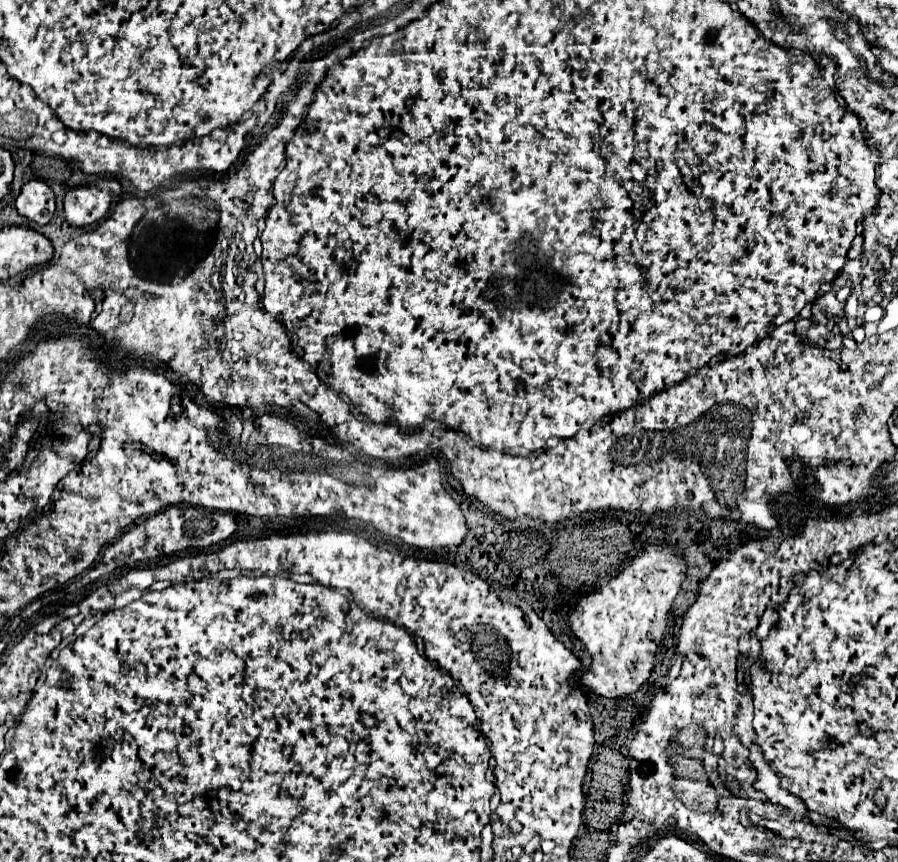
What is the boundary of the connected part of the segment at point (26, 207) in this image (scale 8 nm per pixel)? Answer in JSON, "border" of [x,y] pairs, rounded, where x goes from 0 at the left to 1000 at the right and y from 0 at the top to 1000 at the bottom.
{"border":[[[32,209],[19,227],[19,246],[43,262],[50,262],[61,246],[61,225],[48,209]]]}

